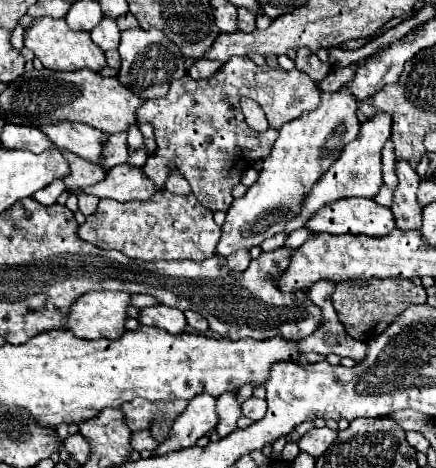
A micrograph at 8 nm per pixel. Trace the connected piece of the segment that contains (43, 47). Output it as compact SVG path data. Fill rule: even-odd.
M52 17L34 19L32 25L26 29L24 45L34 51L34 55L42 61L46 69L52 71L78 71L78 69L100 71L106 65L104 51L90 39L90 33L72 31L64 19L52 19Z

